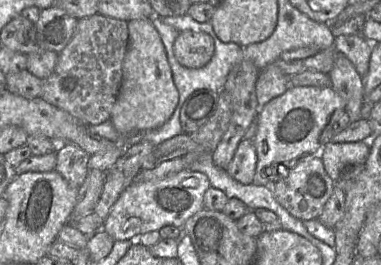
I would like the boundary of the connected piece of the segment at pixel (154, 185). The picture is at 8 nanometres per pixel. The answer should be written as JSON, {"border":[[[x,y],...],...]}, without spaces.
{"border":[[[182,170],[161,179],[133,182],[120,195],[103,223],[102,230],[115,241],[136,241],[145,233],[164,226],[182,228],[185,222],[204,208],[204,195],[211,187],[201,172]]]}

